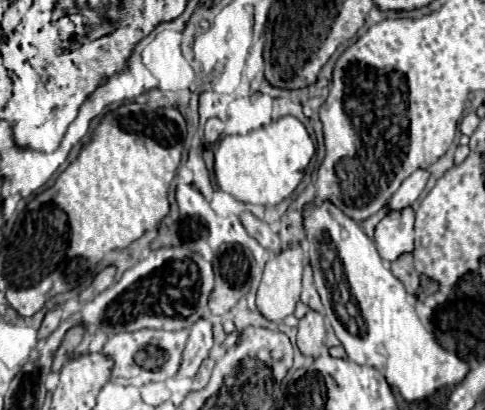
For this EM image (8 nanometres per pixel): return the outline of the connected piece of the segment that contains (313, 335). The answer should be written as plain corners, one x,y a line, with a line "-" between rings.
309,309
307,315
299,321
299,333
297,333
297,347
301,349
303,355
317,357
325,341
325,317

